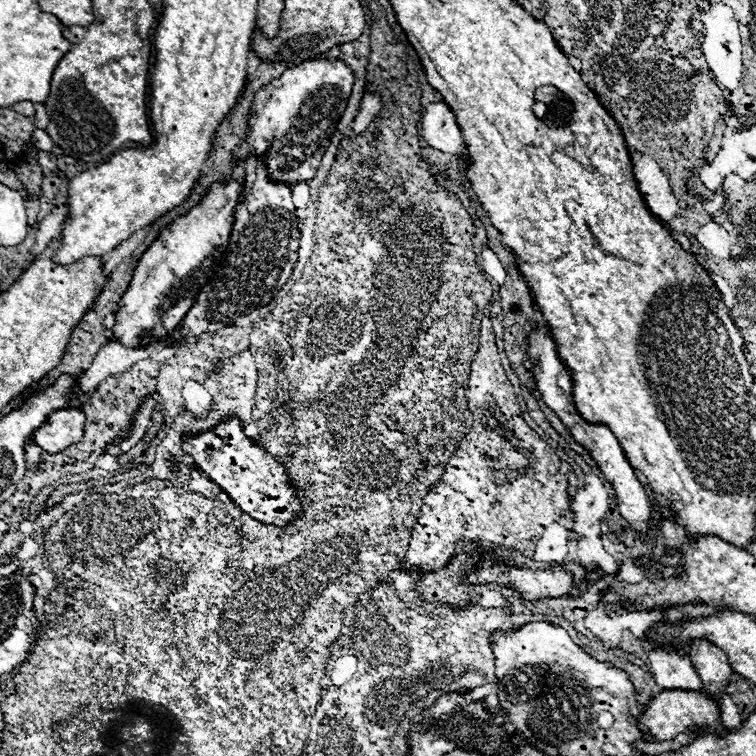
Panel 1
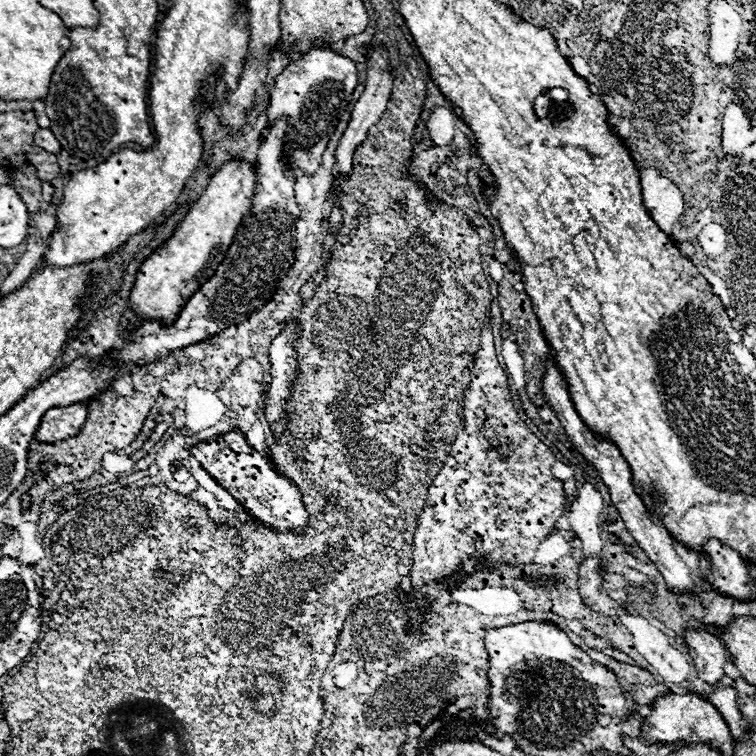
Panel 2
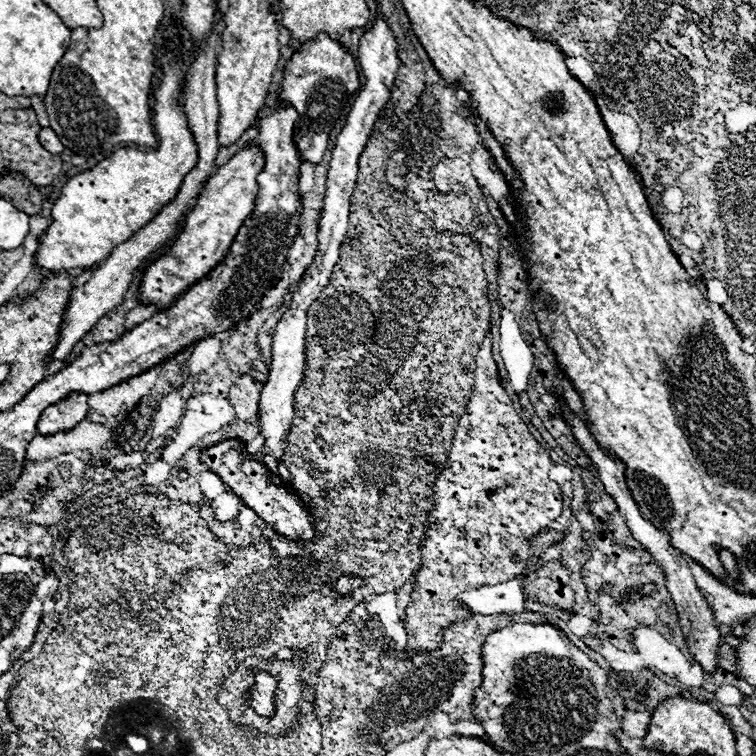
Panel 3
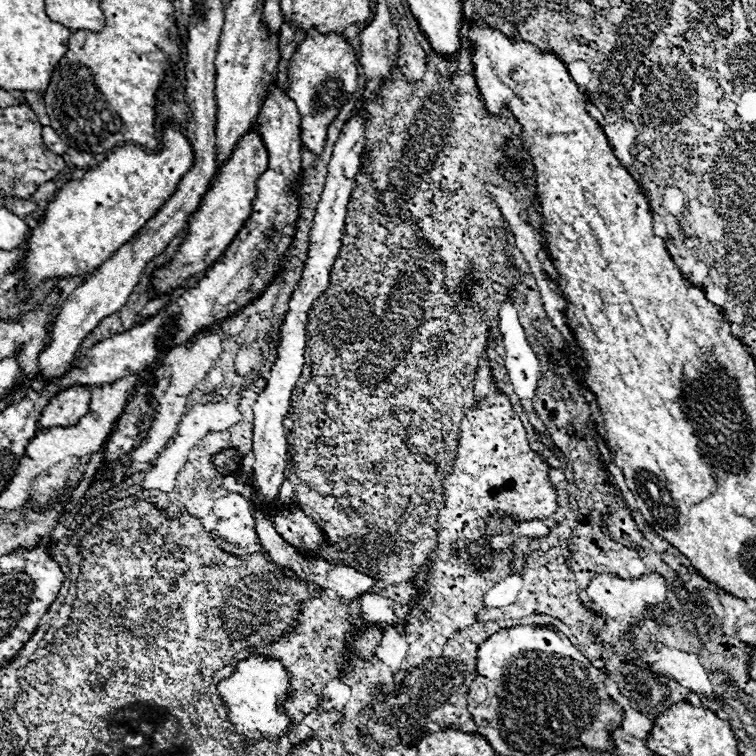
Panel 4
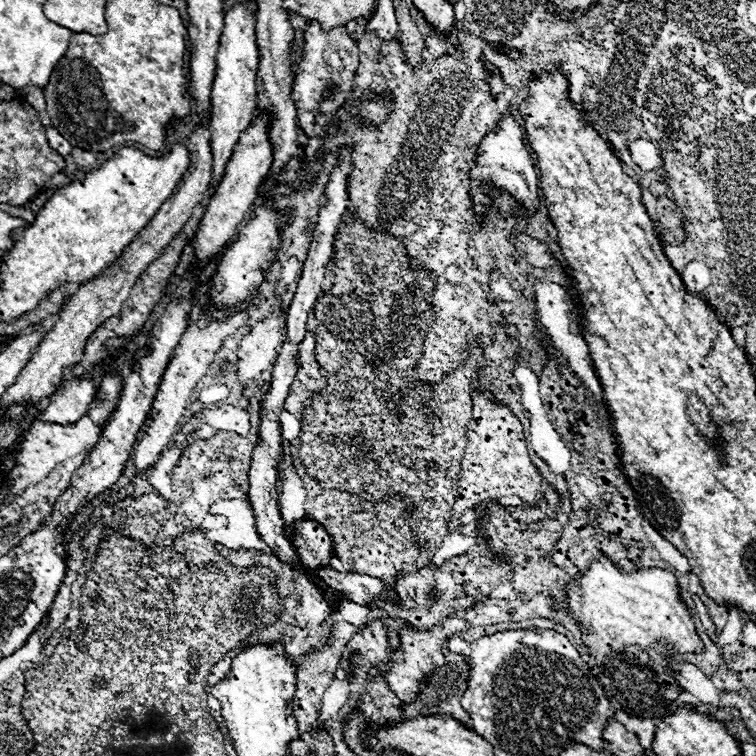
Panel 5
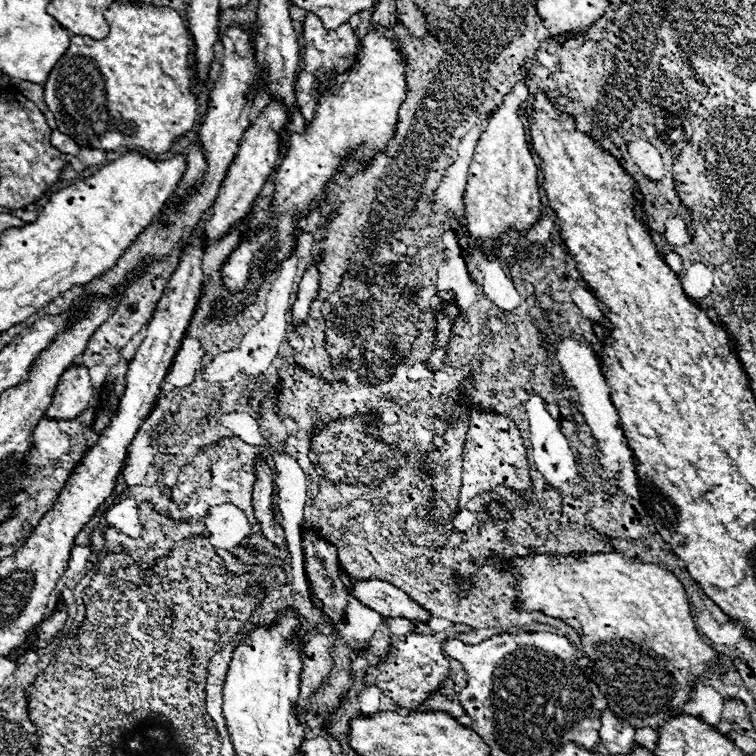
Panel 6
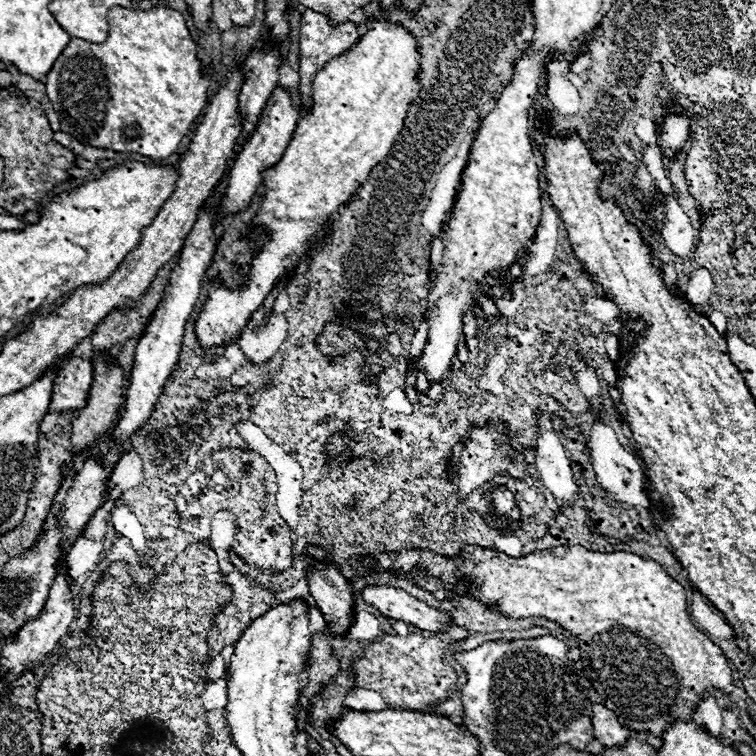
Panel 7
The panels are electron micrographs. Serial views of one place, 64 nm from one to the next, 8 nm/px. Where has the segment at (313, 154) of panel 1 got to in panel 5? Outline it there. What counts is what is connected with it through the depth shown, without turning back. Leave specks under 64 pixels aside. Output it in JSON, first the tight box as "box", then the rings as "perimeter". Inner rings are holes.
{"box":[292,20,358,138],"perimeter":[[[310,20],[304,30],[304,50],[302,60],[296,68],[296,78],[292,86],[292,98],[298,108],[298,120],[308,138],[324,134],[330,116],[344,104],[352,92],[352,80],[358,68],[358,46],[346,28],[322,30],[320,22]]]}

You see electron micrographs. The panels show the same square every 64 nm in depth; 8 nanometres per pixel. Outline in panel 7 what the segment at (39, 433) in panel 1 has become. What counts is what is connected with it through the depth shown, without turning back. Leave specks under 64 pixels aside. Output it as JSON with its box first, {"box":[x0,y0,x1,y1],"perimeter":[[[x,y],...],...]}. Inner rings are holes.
{"box":[50,356,92,412],"perimeter":[[[78,356],[66,358],[54,378],[50,410],[66,412],[70,408],[82,408],[86,404],[90,384],[92,384],[92,364]]]}

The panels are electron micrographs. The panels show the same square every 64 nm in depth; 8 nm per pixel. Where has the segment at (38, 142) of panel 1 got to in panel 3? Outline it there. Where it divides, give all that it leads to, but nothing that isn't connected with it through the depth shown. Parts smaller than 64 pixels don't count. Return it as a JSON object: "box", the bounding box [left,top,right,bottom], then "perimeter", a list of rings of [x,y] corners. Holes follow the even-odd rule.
{"box":[38,128,64,154],"perimeter":[[[42,128],[42,130],[38,132],[38,140],[40,140],[40,144],[42,144],[44,148],[48,148],[48,152],[52,152],[52,154],[60,154],[60,152],[64,150],[60,138],[56,136],[56,132],[54,132],[52,128]]]}

